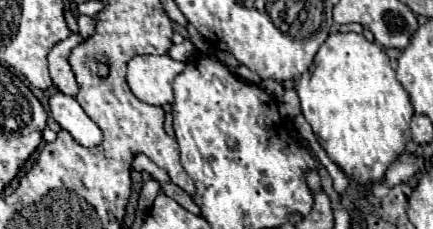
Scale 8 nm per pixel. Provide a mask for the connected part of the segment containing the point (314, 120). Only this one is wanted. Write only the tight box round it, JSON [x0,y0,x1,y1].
[296,32,412,198]

